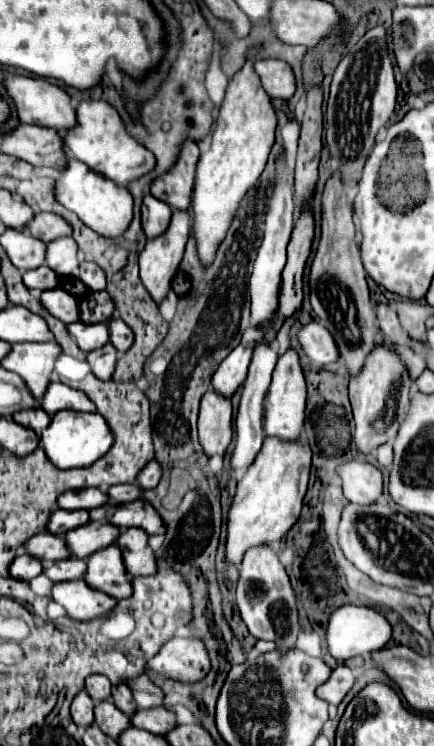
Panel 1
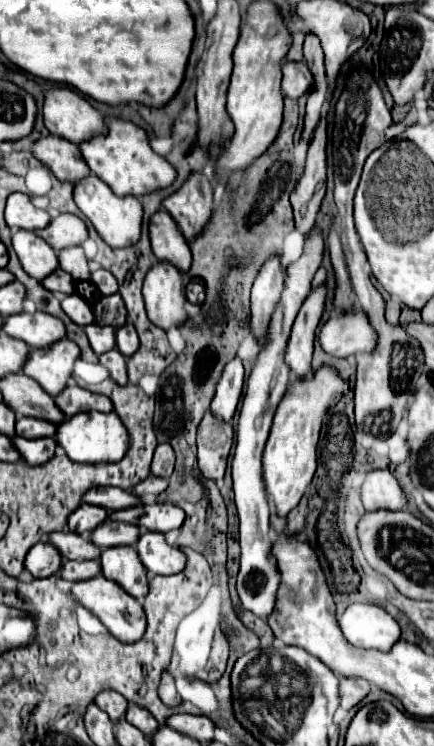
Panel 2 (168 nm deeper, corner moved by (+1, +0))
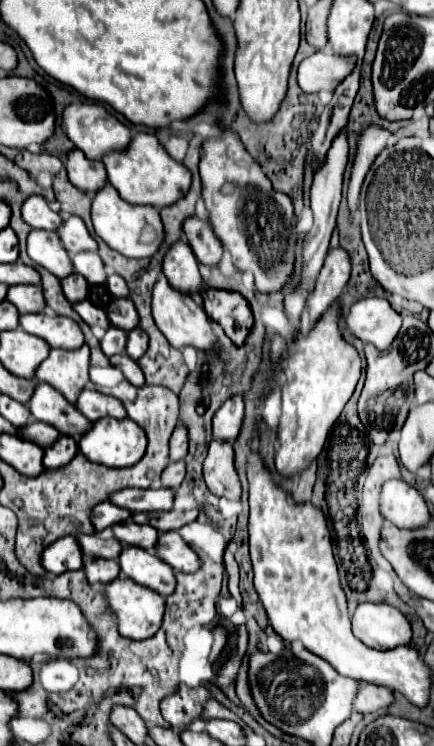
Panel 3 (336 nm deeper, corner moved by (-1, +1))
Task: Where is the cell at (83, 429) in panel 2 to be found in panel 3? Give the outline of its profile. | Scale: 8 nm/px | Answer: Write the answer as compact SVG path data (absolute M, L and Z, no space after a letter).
M100 418L78 440L80 452L86 458L90 458L90 462L96 462L96 464L102 464L102 466L110 466L110 468L124 468L124 466L136 464L144 456L146 444L148 444L148 440L146 440L144 430L130 418L124 418L124 420Z

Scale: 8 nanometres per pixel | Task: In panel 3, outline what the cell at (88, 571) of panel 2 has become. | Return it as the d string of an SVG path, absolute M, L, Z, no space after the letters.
M86 558L84 560L84 568L88 584L92 586L92 590L102 590L104 584L112 582L118 574L118 562L116 560L104 560L104 558Z

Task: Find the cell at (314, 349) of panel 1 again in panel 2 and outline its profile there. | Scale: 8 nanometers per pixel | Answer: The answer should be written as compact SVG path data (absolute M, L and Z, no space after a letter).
M362 307L332 315L320 331L320 345L334 357L348 357L358 351L372 353L376 349L376 331Z

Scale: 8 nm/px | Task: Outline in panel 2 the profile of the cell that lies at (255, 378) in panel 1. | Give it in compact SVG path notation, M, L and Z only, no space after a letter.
M270 257L252 287L252 333L258 345L264 343L264 335L268 329L268 321L278 303L278 295L282 293L282 263L280 257Z

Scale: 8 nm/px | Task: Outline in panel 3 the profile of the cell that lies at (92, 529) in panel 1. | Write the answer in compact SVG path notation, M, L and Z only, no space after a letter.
M124 520L112 526L114 538L124 546L138 546L142 550L152 550L158 538L158 530L146 524L136 524L134 520Z

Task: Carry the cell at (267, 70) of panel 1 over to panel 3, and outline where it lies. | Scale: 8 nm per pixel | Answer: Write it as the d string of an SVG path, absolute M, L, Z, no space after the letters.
M314 52L304 58L298 66L298 84L306 94L316 94L320 90L334 90L336 84L350 74L354 68L352 58L340 58L328 52Z

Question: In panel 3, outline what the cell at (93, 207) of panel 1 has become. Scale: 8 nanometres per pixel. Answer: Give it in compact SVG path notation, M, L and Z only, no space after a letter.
M104 184L102 190L96 192L92 198L92 224L96 234L116 252L128 256L128 258L146 258L152 256L164 236L160 214L152 206L136 206L126 200L122 200L112 188L112 184Z

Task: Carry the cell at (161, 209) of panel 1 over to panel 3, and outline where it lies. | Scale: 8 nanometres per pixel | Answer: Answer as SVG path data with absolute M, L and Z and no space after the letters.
M184 240L170 246L162 262L162 272L176 290L188 292L188 288L202 288L198 260Z

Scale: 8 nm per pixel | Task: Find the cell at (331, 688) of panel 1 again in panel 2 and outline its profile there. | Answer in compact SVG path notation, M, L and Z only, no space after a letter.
M340 679L340 691L342 691L340 707L350 711L370 693L370 683L362 679Z

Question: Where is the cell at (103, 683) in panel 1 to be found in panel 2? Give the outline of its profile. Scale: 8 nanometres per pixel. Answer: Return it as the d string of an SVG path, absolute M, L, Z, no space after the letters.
M102 691L102 693L96 697L94 703L96 703L102 711L106 711L108 717L110 717L114 723L120 721L120 719L126 715L126 709L128 709L128 701L126 701L122 695L114 693L114 691Z

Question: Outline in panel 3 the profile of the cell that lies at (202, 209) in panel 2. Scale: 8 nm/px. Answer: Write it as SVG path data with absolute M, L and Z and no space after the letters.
M194 214L194 216L184 220L182 230L184 230L184 234L188 238L188 244L190 244L192 252L196 254L198 262L208 264L208 266L220 262L220 258L222 258L222 242L214 234L210 222L204 222Z

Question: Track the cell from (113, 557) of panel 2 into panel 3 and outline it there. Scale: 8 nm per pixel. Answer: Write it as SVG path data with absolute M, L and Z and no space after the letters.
M124 546L118 556L118 566L120 572L144 588L150 588L162 596L170 596L174 592L174 570L148 550Z

